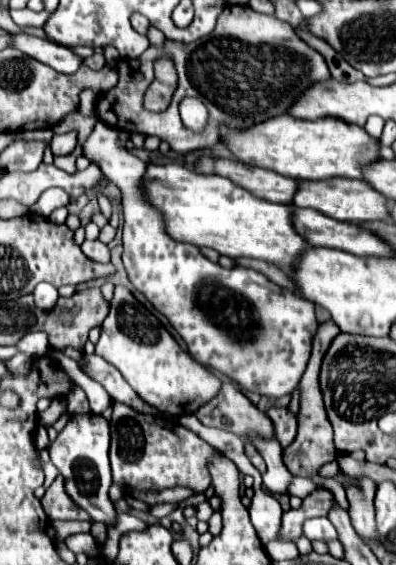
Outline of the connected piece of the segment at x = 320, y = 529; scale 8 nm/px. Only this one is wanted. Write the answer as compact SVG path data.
M328 518L306 520L306 524L304 524L304 536L308 540L320 540L320 542L338 540L338 532L336 532L336 528L332 526L332 522Z

